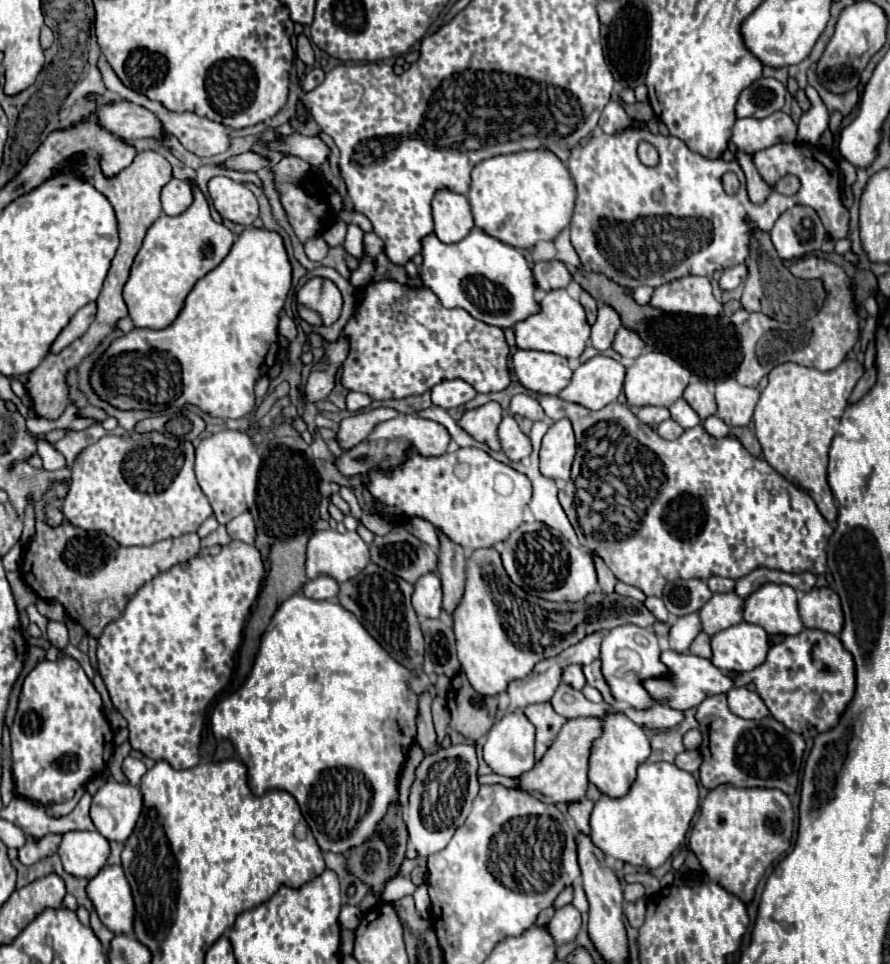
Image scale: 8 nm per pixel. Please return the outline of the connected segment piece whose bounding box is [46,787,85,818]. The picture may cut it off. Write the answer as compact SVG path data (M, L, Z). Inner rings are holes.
M81 787L78 789L78 791L76 791L75 797L73 797L71 800L46 807L46 812L48 815L50 815L50 817L54 818L60 818L64 815L67 815L74 809L74 807L76 807L78 801L82 798L82 795L84 795L84 793L85 789L84 787Z

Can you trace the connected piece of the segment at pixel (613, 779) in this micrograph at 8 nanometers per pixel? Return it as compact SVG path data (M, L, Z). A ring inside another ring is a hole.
M614 713L602 719L604 731L602 737L594 741L592 755L590 755L590 769L588 779L598 787L602 795L608 795L612 799L624 797L630 791L630 785L636 779L636 767L650 757L650 743L642 731L640 725L630 721L622 713Z

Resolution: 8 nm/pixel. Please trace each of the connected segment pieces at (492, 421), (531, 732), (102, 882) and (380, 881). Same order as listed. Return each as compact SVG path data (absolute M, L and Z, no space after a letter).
M490 401L482 407L466 411L460 419L460 427L476 441L486 443L492 451L500 451L500 439L496 429L500 425L502 413L504 413L502 407L496 401Z
M522 711L506 713L500 721L494 723L492 731L486 735L484 761L498 775L520 777L522 773L530 771L534 767L534 763L536 763L534 761L534 739L536 739L536 727L532 727L530 719Z
M120 865L104 867L88 881L86 891L98 911L98 917L112 933L132 933L132 891Z
M392 805L388 809L388 815L382 819L382 823L376 829L374 839L366 841L364 845L352 849L350 853L346 853L348 861L350 861L350 871L360 877L364 883L372 885L374 891L382 889L384 883L394 877L398 873L400 863L404 861L404 853L406 853L406 843L408 843L408 833L406 833L406 825L402 821L402 813L398 805Z

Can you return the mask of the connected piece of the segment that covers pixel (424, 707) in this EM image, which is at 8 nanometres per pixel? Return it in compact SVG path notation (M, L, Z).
M420 695L420 713L418 713L418 737L416 743L420 745L420 749L424 751L424 755L432 755L432 751L436 751L438 741L436 741L436 731L432 725L432 715L430 715L430 703L432 703L432 695Z

